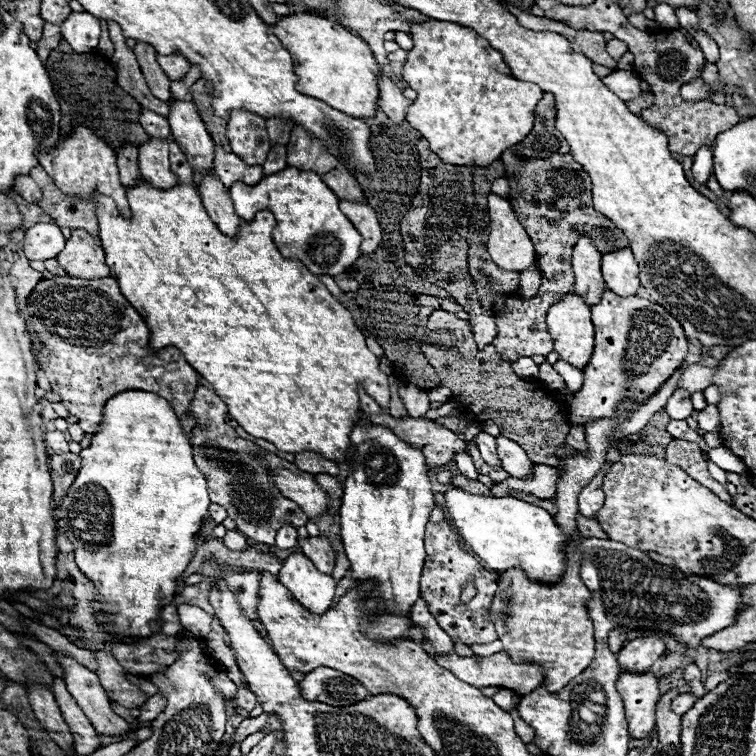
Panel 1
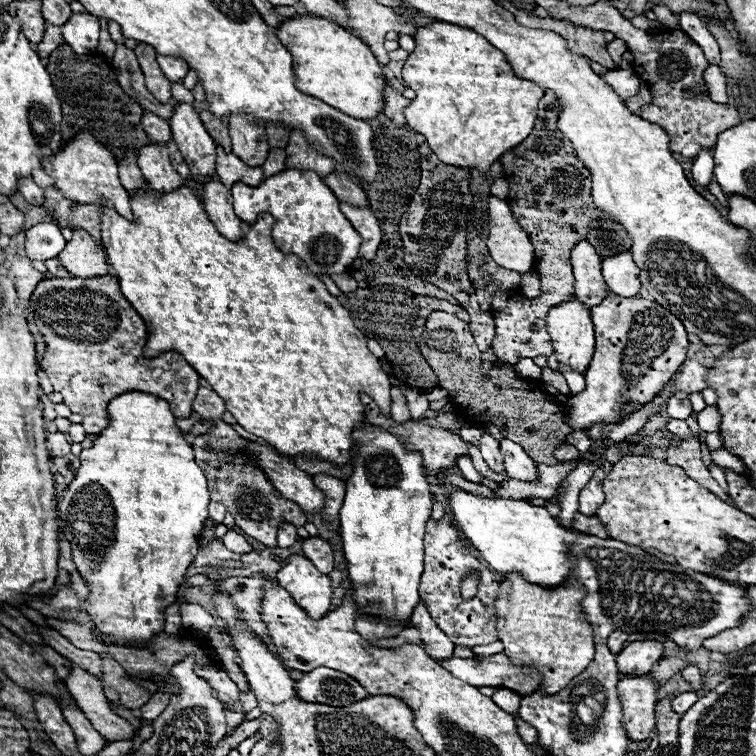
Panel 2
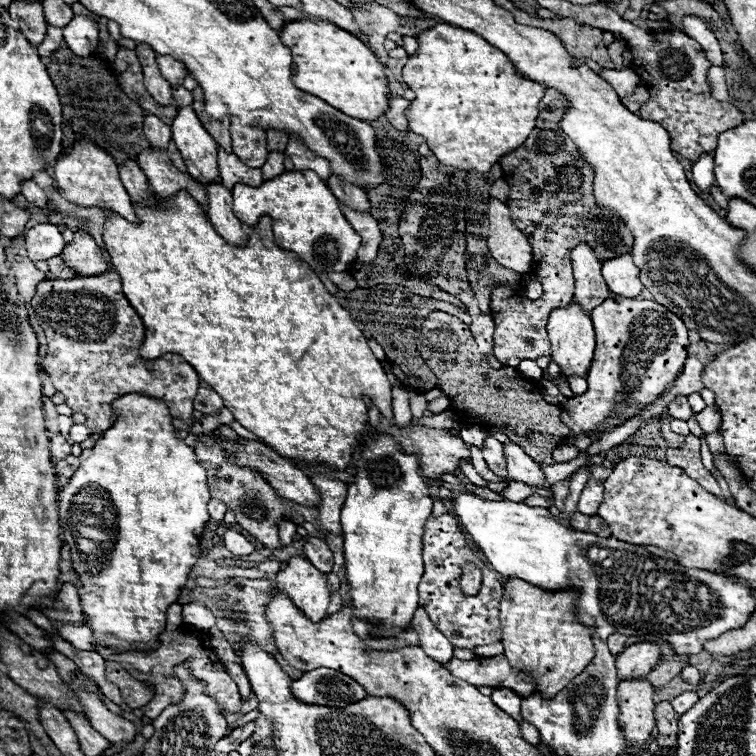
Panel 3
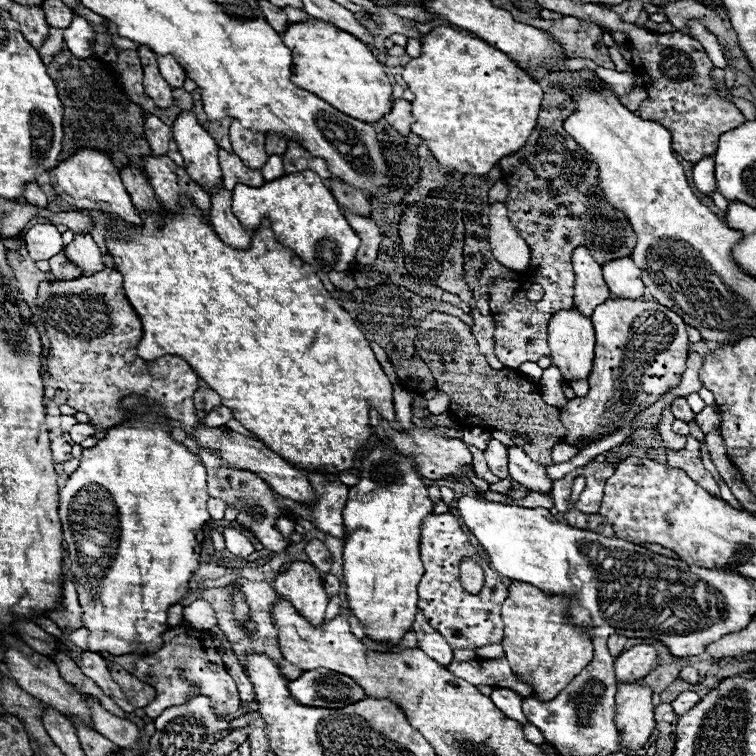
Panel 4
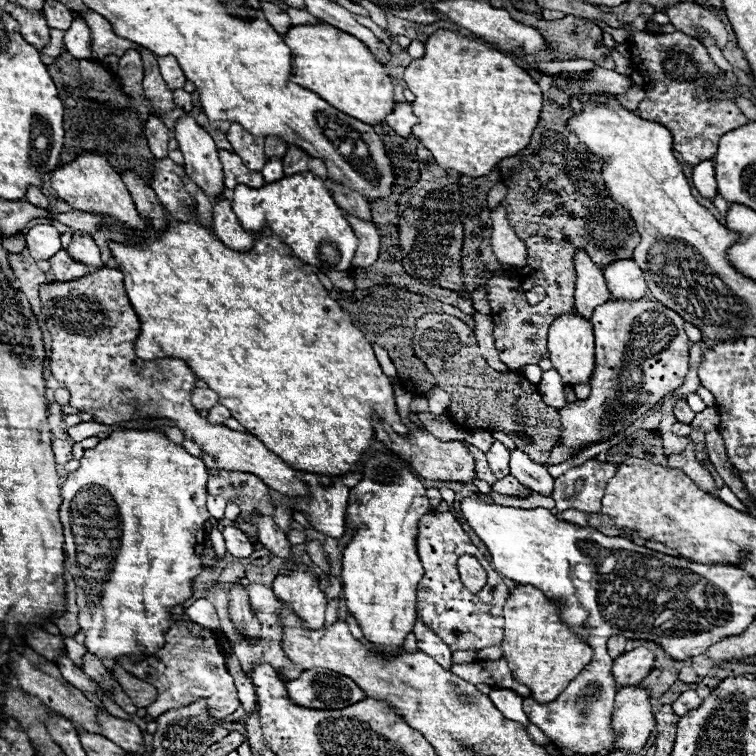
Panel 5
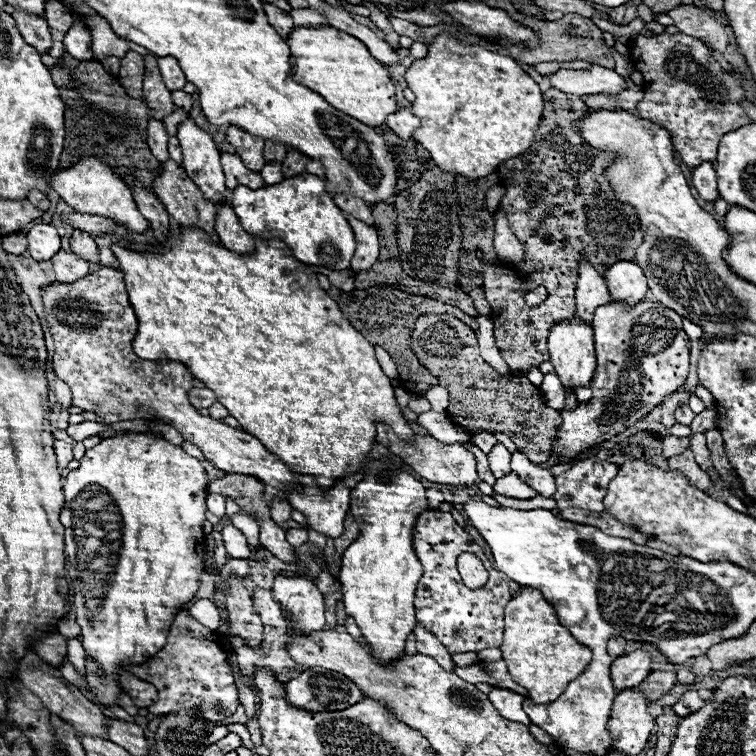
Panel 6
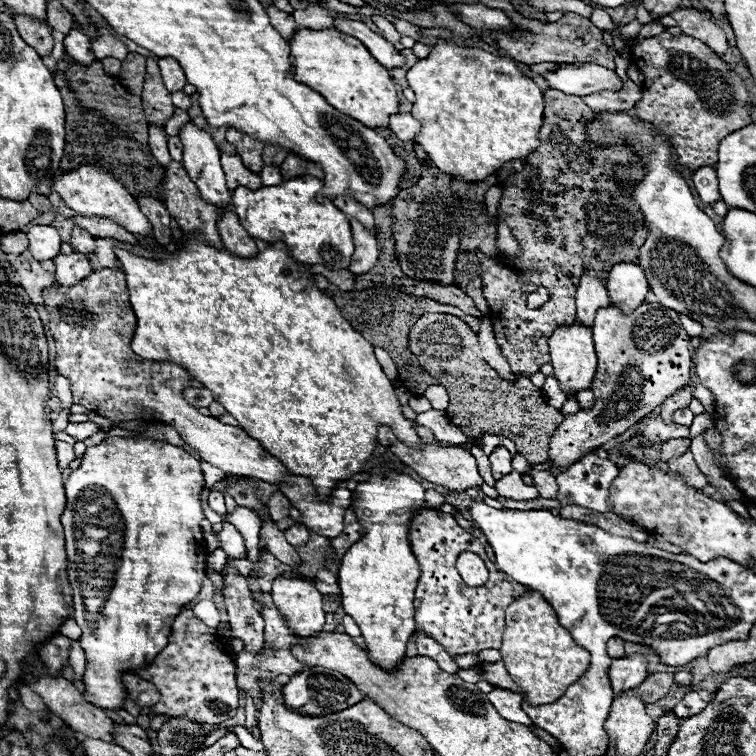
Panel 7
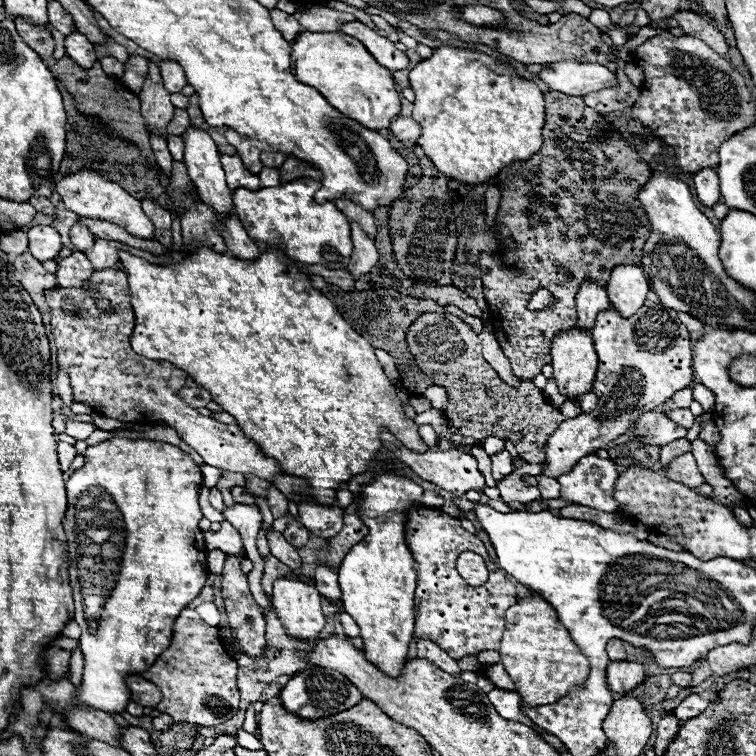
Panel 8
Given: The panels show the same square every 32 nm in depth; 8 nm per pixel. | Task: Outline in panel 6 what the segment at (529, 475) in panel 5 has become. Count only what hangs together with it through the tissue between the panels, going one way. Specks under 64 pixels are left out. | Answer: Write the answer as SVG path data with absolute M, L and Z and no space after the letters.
M522 452L512 454L512 472L516 472L520 476L520 480L524 480L528 486L532 486L540 496L544 496L544 498L554 496L554 492L556 492L554 476L546 468L532 464Z

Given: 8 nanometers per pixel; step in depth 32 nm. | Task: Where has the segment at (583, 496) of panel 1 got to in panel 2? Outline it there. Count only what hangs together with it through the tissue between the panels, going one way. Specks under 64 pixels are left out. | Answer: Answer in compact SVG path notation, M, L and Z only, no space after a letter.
M602 462L600 468L594 472L594 476L590 478L590 482L584 486L584 490L580 492L580 508L578 512L584 512L584 516L594 516L596 510L600 508L600 504L604 502L604 492L602 492L602 482L608 476L612 464Z

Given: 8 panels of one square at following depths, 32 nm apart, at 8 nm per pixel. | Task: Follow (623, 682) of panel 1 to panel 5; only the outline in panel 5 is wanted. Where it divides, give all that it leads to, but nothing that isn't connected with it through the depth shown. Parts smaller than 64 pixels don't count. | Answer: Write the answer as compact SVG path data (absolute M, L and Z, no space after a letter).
M624 686L614 698L612 730L616 734L616 750L640 752L654 730L650 712L650 696L638 686Z

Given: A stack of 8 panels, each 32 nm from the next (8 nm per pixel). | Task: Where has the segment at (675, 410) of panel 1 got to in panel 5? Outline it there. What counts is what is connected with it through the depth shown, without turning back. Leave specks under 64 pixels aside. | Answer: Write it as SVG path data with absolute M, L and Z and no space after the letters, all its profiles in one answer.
M678 400L678 404L676 404L676 408L674 408L674 416L676 416L676 420L678 422L682 422L682 424L690 424L692 420L694 420L694 412L688 408L688 404L684 402L684 400Z

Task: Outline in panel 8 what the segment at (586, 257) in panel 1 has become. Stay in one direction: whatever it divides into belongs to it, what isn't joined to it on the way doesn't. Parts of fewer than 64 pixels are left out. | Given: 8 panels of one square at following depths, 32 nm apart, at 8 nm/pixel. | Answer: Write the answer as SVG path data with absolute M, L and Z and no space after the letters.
M584 280L576 294L576 308L578 308L578 328L592 330L598 312L610 308L610 300L604 288L600 288L592 280Z

